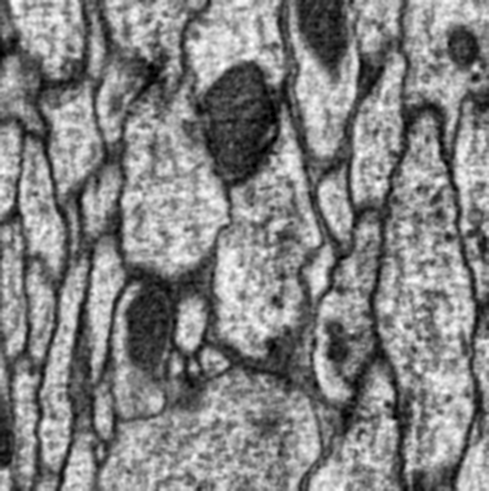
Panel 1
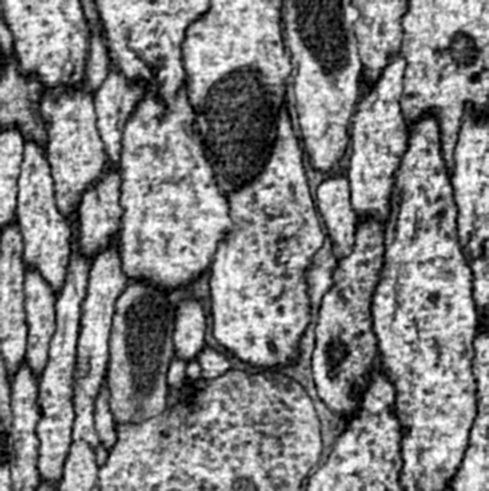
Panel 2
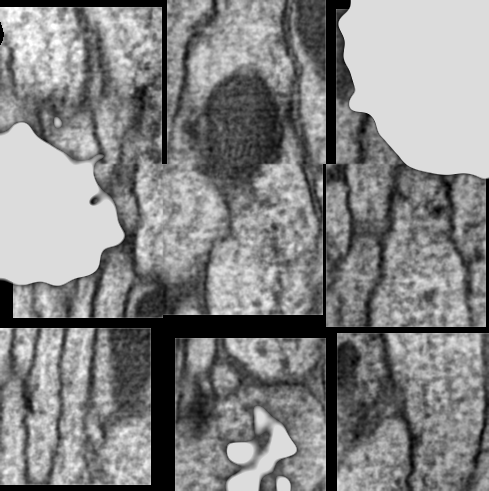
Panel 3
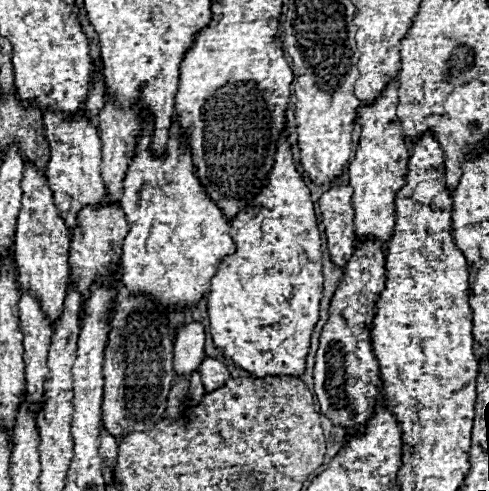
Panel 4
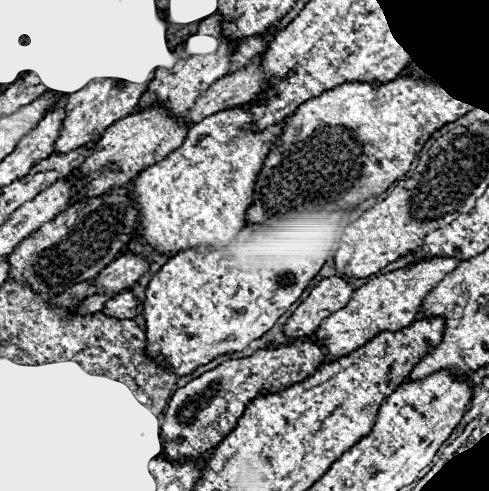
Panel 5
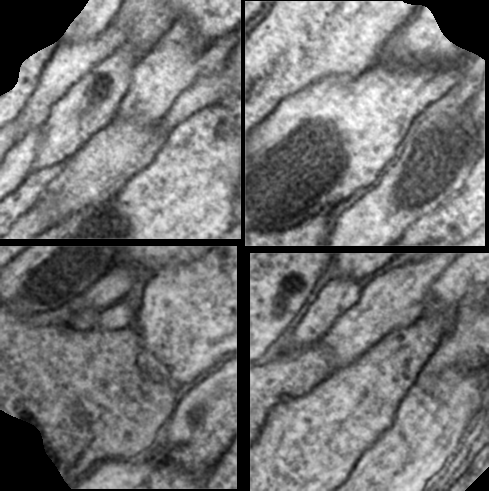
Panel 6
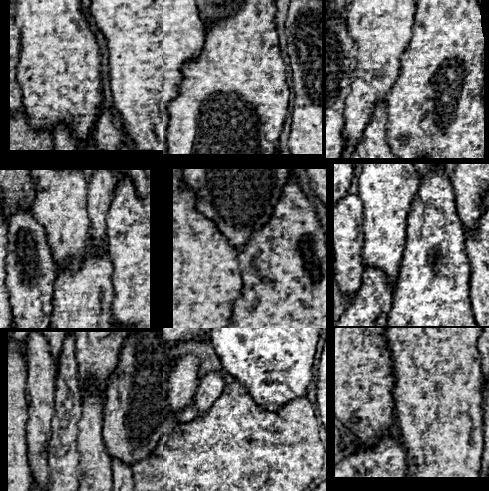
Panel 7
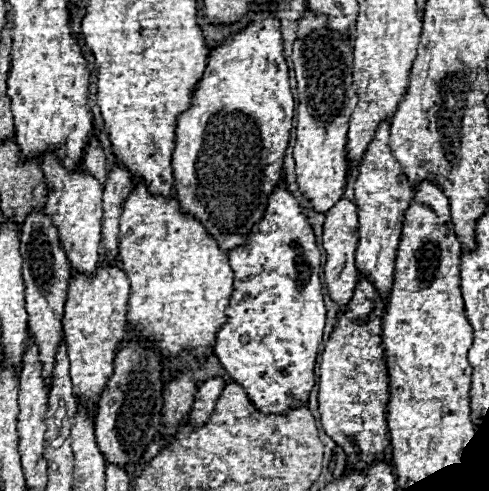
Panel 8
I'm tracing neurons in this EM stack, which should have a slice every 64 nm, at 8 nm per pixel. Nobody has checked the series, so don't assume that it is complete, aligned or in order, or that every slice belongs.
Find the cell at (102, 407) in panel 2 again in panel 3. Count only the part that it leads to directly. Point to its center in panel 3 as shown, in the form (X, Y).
(95, 431)

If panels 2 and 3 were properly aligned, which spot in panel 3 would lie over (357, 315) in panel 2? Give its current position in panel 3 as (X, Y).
(353, 315)

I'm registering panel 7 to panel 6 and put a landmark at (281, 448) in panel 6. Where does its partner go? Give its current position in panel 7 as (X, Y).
(413, 348)

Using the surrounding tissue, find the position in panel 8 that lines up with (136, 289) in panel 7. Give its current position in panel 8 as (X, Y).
(150, 283)

